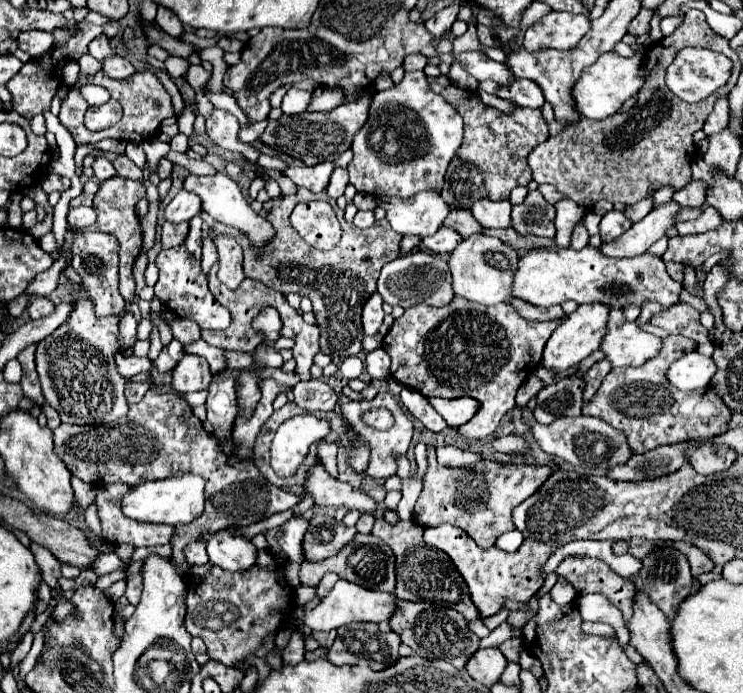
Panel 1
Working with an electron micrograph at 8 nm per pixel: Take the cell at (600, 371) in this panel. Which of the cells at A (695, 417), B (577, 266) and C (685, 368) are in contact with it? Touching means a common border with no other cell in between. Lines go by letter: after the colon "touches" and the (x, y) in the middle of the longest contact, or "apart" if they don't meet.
A: touches (598, 387)
B: apart
C: apart

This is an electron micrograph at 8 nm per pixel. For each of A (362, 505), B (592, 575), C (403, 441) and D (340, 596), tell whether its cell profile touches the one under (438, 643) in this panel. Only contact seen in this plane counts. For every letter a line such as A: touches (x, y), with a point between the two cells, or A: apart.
A: apart
B: apart
C: apart
D: touches (394, 611)

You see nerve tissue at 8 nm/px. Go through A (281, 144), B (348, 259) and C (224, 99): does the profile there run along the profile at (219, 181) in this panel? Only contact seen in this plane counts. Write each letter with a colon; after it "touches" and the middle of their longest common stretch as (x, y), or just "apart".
A: apart
B: touches (245, 235)
C: apart

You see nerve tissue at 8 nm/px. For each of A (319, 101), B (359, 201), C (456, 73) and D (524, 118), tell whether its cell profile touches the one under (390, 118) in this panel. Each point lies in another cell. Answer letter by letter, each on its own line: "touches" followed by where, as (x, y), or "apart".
A: apart
B: touches (366, 193)
C: apart
D: touches (462, 122)

